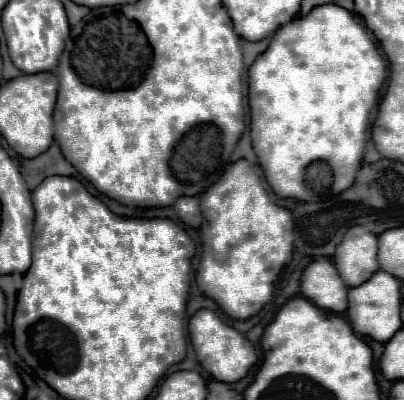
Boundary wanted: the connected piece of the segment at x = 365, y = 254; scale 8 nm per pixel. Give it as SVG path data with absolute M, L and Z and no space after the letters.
M351 227L337 245L333 263L349 287L365 283L377 269L377 237L365 227Z

